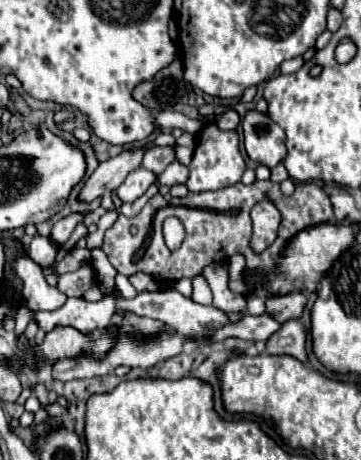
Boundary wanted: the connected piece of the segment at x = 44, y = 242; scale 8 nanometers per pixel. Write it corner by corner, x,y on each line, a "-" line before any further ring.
34,236
28,252
36,264
42,264
42,268
48,268
56,262
56,246
48,238

